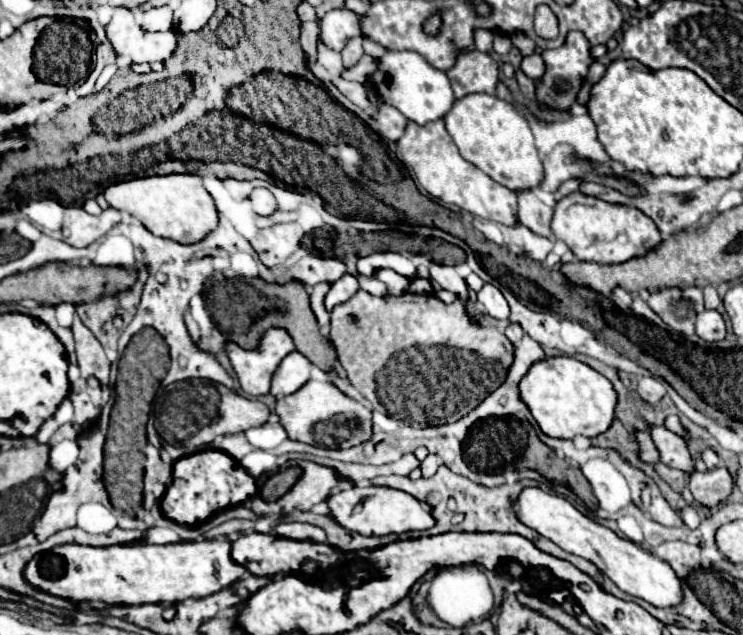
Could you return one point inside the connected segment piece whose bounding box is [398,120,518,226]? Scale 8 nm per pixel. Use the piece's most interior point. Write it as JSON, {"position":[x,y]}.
{"position":[427,152]}

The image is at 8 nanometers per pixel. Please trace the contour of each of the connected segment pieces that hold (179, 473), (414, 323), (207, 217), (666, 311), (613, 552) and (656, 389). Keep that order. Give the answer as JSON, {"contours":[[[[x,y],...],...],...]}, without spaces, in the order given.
{"contours":[[[[210,448],[180,458],[174,464],[172,478],[172,486],[166,488],[164,498],[160,500],[160,510],[168,520],[182,526],[200,526],[216,512],[246,502],[258,490],[254,478],[238,462],[232,462],[228,454]]],[[[358,290],[348,302],[344,304],[338,304],[332,312],[330,312],[330,324],[332,324],[332,330],[330,330],[330,340],[338,352],[338,360],[342,364],[342,368],[346,370],[352,386],[368,396],[368,388],[374,386],[374,394],[376,394],[376,372],[384,366],[384,362],[400,352],[400,350],[408,350],[412,346],[448,346],[448,348],[460,348],[464,350],[464,380],[480,380],[484,384],[484,388],[488,390],[488,394],[492,394],[506,378],[506,372],[512,364],[512,358],[514,358],[514,350],[512,350],[512,344],[510,340],[498,332],[494,326],[482,326],[482,324],[472,324],[468,320],[468,314],[466,314],[466,308],[464,308],[464,302],[456,300],[452,304],[444,304],[440,300],[436,300],[432,294],[402,294],[402,296],[382,296],[382,298],[376,298],[364,290]]],[[[196,174],[134,178],[108,186],[108,190],[104,190],[104,198],[112,208],[136,216],[154,236],[170,238],[180,244],[196,244],[218,226],[218,210],[214,208],[214,200],[204,188],[202,178]]],[[[668,288],[644,296],[646,304],[676,332],[694,334],[694,320],[704,310],[700,288]]],[[[526,488],[526,490],[522,490],[522,494],[518,498],[516,514],[518,514],[520,522],[530,526],[544,538],[552,540],[562,550],[590,560],[604,576],[608,576],[626,594],[642,598],[656,608],[672,608],[672,606],[682,604],[684,582],[670,568],[668,562],[656,558],[652,552],[648,552],[646,548],[642,548],[634,542],[618,538],[610,528],[580,514],[568,500],[546,494],[540,488]]],[[[654,376],[638,378],[638,394],[640,394],[640,398],[646,400],[648,404],[656,404],[656,402],[660,402],[660,398],[666,394],[666,388],[664,388],[662,382],[656,380]]]]}

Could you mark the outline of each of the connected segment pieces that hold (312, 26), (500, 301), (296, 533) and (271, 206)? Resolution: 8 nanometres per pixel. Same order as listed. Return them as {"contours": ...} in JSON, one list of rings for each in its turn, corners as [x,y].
{"contours":[[[[304,22],[302,24],[302,34],[300,34],[302,48],[304,48],[308,60],[312,60],[312,62],[316,62],[316,42],[318,42],[318,36],[320,36],[320,30],[318,30],[316,22]]],[[[484,284],[482,290],[476,296],[478,296],[478,302],[484,306],[486,314],[490,314],[496,320],[506,320],[508,318],[508,314],[510,314],[508,302],[506,302],[506,298],[500,294],[500,290],[496,286]]],[[[282,522],[274,528],[274,532],[282,538],[290,540],[310,540],[310,542],[326,542],[324,530],[312,524],[302,524],[302,522]]],[[[264,194],[262,198],[256,200],[256,212],[258,212],[258,214],[262,214],[262,216],[270,216],[270,214],[274,214],[276,210],[278,210],[278,206],[276,206],[274,196]]]]}

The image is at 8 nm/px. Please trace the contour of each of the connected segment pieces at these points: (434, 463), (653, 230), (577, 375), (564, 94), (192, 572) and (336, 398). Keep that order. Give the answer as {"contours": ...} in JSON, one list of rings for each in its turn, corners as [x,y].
{"contours":[[[[428,454],[426,460],[420,464],[422,478],[430,478],[430,476],[434,476],[436,470],[438,470],[438,466],[440,466],[440,460],[436,458],[436,454]]],[[[572,192],[554,206],[552,234],[558,240],[566,242],[578,260],[596,264],[622,264],[632,258],[646,256],[662,242],[656,224],[640,210],[630,206],[608,204],[604,200],[584,196],[580,192]]],[[[548,357],[534,363],[518,384],[520,400],[530,408],[540,430],[552,438],[572,440],[574,436],[598,436],[610,428],[616,408],[616,390],[590,366],[568,358]]],[[[574,30],[574,32],[568,32],[566,42],[560,48],[544,50],[542,58],[546,64],[546,72],[536,82],[536,98],[558,112],[568,112],[568,108],[576,102],[580,86],[588,74],[588,66],[594,62],[590,56],[590,42],[586,40],[586,36],[582,32]]],[[[200,540],[200,542],[178,542],[166,546],[154,544],[116,544],[116,546],[80,546],[80,544],[62,544],[54,546],[48,552],[36,554],[24,568],[24,578],[34,588],[66,598],[70,602],[106,602],[106,604],[162,604],[162,602],[182,602],[188,598],[204,598],[220,592],[222,588],[232,586],[242,574],[244,566],[232,562],[230,544],[222,540]]],[[[308,380],[298,392],[278,398],[274,412],[278,414],[290,440],[320,448],[352,448],[366,442],[372,434],[372,412],[360,402],[342,394],[330,382]]]]}

